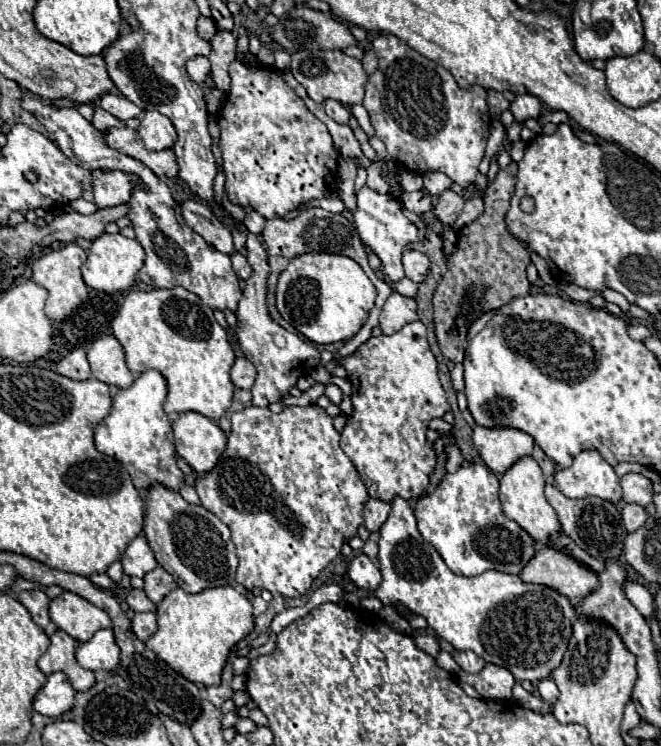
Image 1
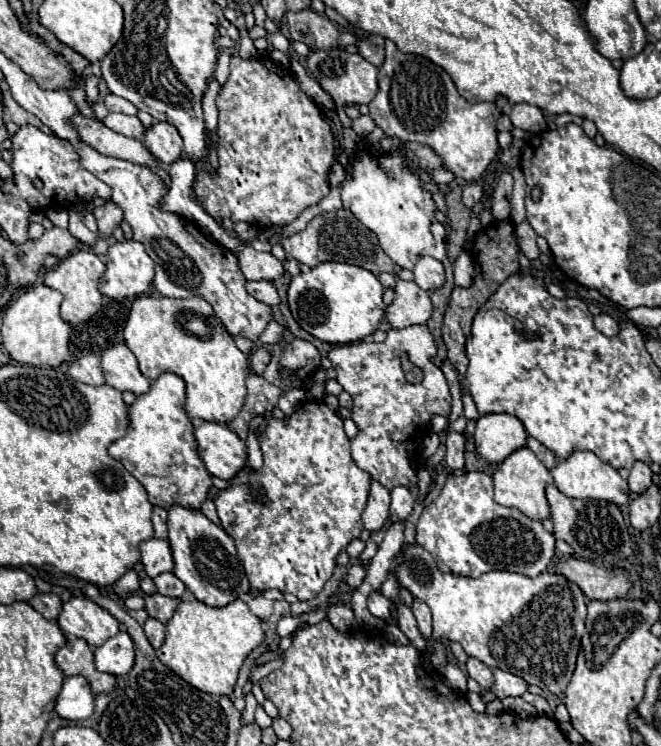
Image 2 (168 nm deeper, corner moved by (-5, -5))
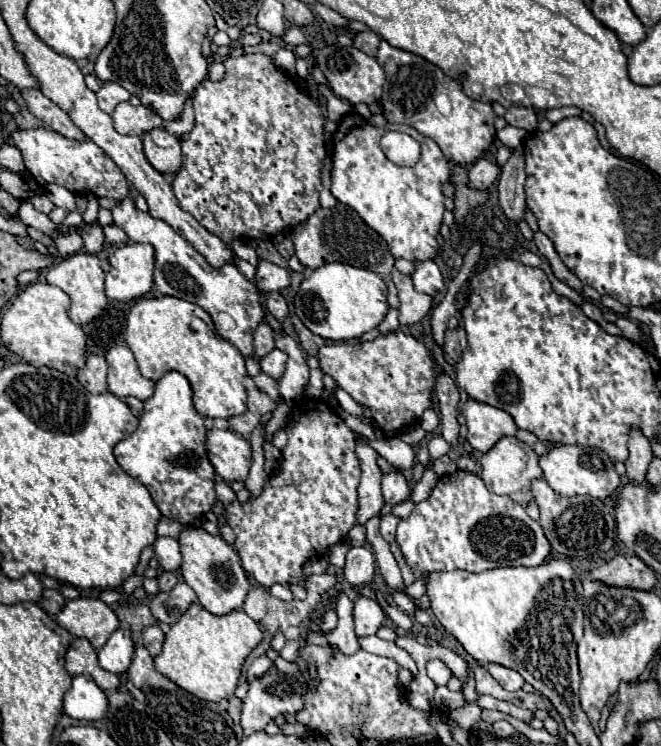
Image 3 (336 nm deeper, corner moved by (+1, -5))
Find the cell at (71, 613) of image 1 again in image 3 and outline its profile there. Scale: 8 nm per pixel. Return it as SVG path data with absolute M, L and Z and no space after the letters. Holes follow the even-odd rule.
M92 597L66 601L56 621L74 637L88 639L96 649L104 647L108 637L120 627L116 613L104 601Z

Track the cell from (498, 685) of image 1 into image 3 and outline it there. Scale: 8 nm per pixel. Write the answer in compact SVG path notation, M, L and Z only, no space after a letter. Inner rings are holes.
M488 663L486 669L488 669L488 673L490 673L504 689L508 689L508 691L518 691L518 689L522 689L522 685L524 685L522 675L520 675L518 671L514 671L514 669L508 669L508 667L498 665L498 663Z

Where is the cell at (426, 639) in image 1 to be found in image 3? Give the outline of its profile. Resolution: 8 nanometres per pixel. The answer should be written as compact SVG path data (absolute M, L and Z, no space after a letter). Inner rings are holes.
M380 515L372 517L366 521L366 537L368 537L368 543L372 545L374 549L374 555L376 555L376 563L378 563L378 571L386 583L386 587L390 591L396 591L396 589L402 589L404 583L402 583L402 575L400 575L400 569L396 565L396 559L390 551L390 545L382 539L378 527L380 527Z

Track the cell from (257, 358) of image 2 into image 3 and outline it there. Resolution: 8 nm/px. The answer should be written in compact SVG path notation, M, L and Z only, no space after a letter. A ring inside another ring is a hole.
M260 323L256 333L254 333L254 345L256 345L256 357L264 357L266 353L270 353L276 345L274 345L274 331L268 323Z

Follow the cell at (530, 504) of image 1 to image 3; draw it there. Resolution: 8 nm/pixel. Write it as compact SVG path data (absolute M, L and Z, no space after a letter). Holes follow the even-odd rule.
M500 437L498 443L488 453L482 455L480 465L482 465L480 477L484 479L484 483L488 485L488 489L492 493L496 493L496 495L508 495L516 503L528 503L528 501L532 501L530 483L532 483L532 479L542 477L542 469L538 465L538 455L526 443L522 443L516 437Z

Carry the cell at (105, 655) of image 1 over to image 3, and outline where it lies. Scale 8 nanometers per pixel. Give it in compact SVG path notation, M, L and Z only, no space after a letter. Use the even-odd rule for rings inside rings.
M116 629L112 637L108 639L108 643L98 651L100 665L106 671L116 673L116 675L128 671L132 657L134 657L134 639L132 639L130 629L128 629L128 635L124 629Z

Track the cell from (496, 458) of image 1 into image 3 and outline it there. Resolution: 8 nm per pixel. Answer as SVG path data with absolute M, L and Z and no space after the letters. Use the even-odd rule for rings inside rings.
M468 399L462 407L462 415L468 427L468 441L480 453L486 453L500 437L518 431L514 419L506 411L488 403Z

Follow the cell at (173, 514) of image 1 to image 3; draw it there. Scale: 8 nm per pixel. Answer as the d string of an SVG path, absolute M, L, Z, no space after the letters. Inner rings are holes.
M184 529L180 533L180 551L182 551L182 577L196 591L198 601L204 609L214 615L226 615L230 611L242 609L248 591L252 589L246 571L234 551L222 537L214 537L204 529Z

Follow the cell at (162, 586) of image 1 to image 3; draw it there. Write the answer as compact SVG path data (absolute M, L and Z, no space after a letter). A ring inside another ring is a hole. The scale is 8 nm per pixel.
M162 571L158 575L158 585L160 585L160 591L170 591L174 585L178 583L178 577L176 573L170 573L170 571Z

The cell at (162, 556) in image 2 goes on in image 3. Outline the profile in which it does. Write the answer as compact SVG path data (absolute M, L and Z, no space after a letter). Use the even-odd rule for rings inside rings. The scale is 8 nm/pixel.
M158 537L154 543L156 559L164 571L176 571L182 565L182 553L176 537Z

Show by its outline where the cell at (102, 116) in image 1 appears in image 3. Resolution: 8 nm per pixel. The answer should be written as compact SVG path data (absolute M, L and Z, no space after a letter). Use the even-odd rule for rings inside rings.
M128 101L120 103L114 113L112 113L112 119L114 119L114 129L122 135L144 135L146 131L152 131L156 127L164 127L164 119L154 113L150 107L146 105L130 105Z

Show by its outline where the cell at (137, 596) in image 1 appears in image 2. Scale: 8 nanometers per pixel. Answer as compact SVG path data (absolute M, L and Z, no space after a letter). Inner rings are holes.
M154 593L154 595L144 597L144 601L146 601L146 611L150 617L158 619L160 623L168 623L168 619L172 617L180 599L170 599L170 597L164 597L160 593Z

